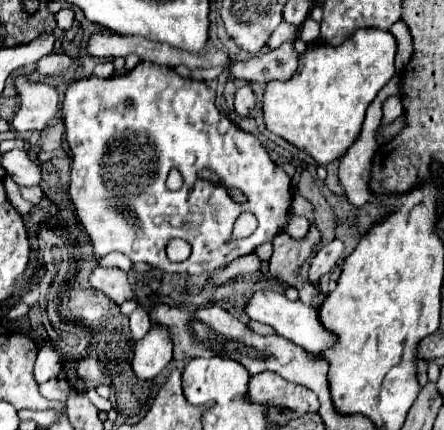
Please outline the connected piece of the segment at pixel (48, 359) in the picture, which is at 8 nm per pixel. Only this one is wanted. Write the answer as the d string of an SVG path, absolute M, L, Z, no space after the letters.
M42 346L38 350L38 356L36 356L36 364L34 364L34 378L38 384L50 380L50 378L56 378L62 370L62 360L60 360L60 354L50 348L50 346Z

